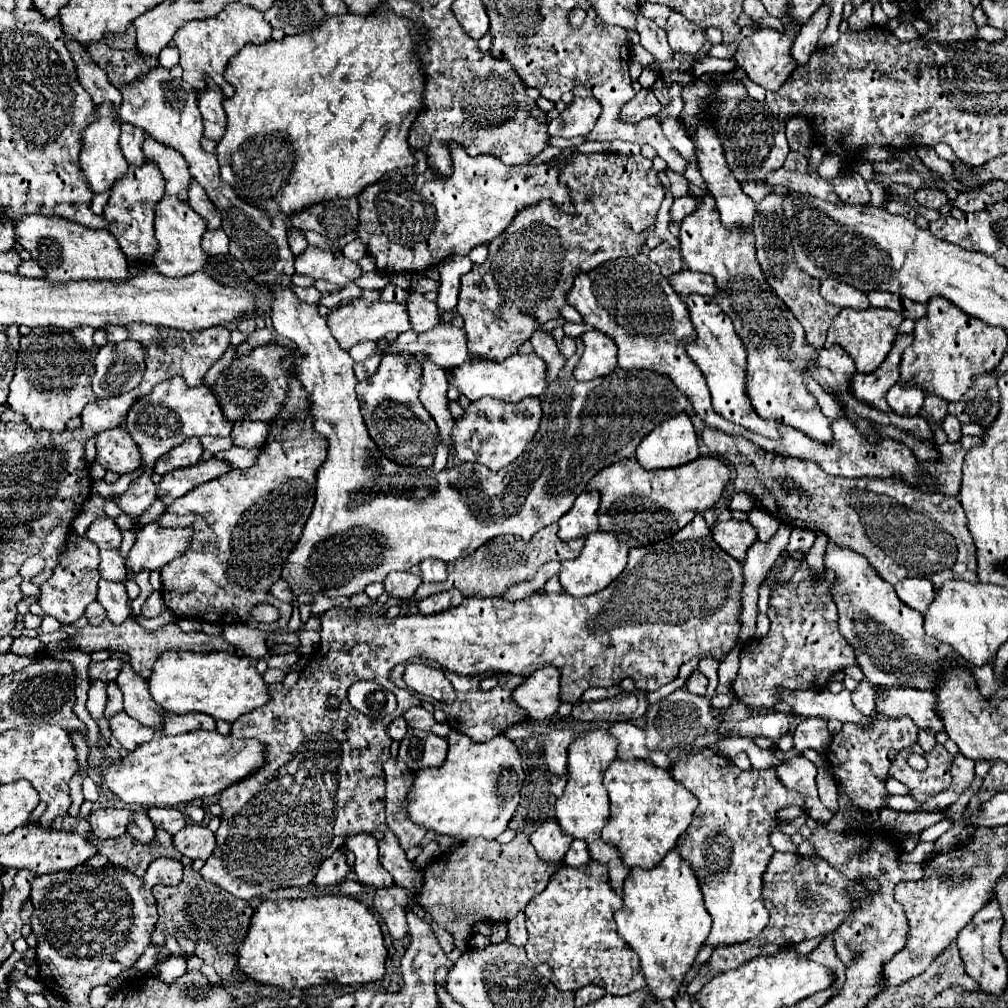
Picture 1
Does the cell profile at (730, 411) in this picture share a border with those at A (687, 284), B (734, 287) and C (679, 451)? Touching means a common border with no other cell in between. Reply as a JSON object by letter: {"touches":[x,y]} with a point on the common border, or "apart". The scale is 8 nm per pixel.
{"A":{"touches":[700,294]},"B":{"touches":[746,360]},"C":"apart"}

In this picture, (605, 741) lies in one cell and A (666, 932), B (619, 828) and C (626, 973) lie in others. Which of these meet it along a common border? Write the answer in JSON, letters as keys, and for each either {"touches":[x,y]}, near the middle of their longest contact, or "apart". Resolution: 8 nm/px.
{"A":{"touches":[623,881]},"B":{"touches":[607,818]},"C":{"touches":[608,875]}}

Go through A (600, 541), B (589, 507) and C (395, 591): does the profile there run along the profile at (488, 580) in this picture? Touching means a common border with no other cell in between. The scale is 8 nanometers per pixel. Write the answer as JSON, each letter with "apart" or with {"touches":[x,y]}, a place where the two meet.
{"A":{"touches":[577,556]},"B":{"touches":[562,539]},"C":{"touches":[414,593]}}

